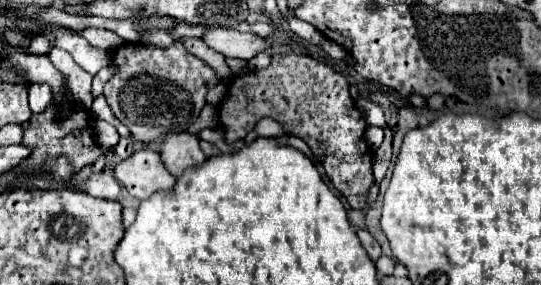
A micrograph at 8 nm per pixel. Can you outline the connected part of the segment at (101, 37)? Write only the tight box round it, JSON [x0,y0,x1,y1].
[80,28,126,50]

